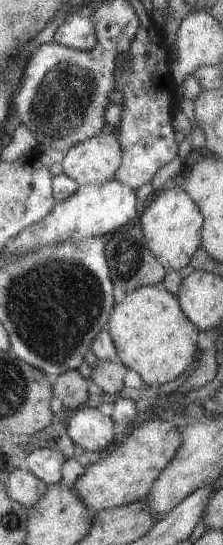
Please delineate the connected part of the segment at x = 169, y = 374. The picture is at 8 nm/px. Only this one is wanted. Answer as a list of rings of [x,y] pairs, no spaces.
[[[144,285],[128,293],[124,302],[113,306],[106,327],[114,341],[117,360],[98,360],[89,379],[105,394],[122,390],[128,369],[136,371],[146,384],[161,385],[173,381],[183,372],[190,372],[196,364],[200,350],[197,346],[199,330],[182,312],[177,295],[161,285]]]

